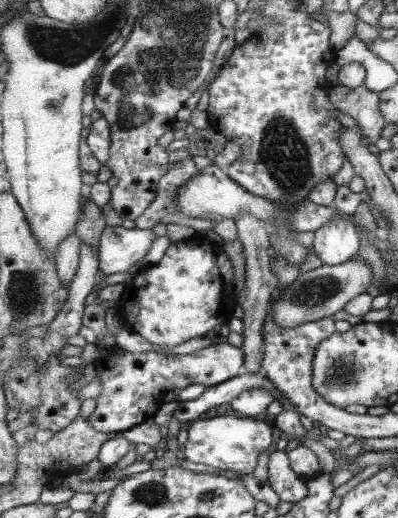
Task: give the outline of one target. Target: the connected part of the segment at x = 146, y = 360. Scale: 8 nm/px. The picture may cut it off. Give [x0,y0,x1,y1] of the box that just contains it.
[86,344,246,434]

